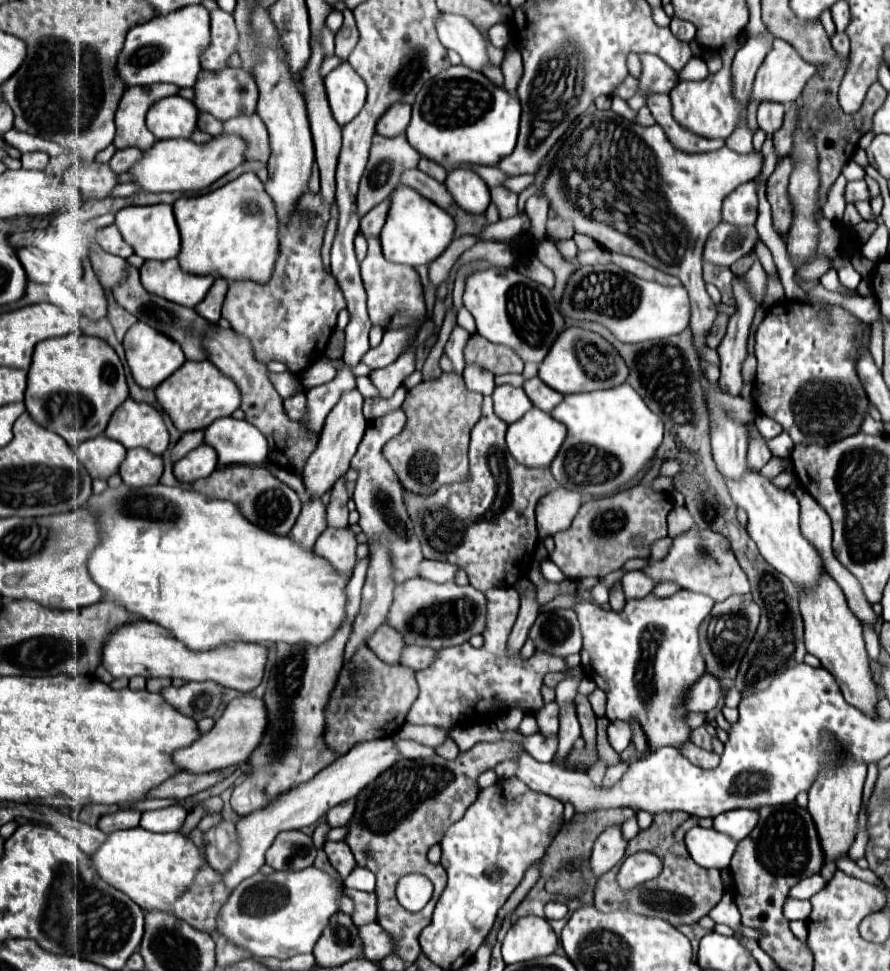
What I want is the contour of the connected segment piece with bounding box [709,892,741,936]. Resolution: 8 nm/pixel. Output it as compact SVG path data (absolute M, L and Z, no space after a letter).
M727 892L727 894L721 898L721 902L709 912L709 916L711 916L715 922L721 922L721 924L731 926L731 928L735 930L735 934L741 936L741 932L739 932L739 926L741 926L741 914L739 914L739 910L737 910L737 906L735 906L733 894Z

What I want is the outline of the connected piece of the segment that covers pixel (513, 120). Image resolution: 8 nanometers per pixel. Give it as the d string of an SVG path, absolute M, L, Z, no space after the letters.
M449 66L419 90L407 126L407 140L421 156L439 162L447 170L461 164L495 166L515 148L519 116L517 96L497 88L481 72L467 66Z

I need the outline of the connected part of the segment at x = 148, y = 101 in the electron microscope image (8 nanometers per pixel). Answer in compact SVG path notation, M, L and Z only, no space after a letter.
M155 84L155 86L129 86L119 102L115 124L115 148L141 148L147 150L155 144L155 136L145 126L145 114L149 106L165 96L173 96L179 92L175 84Z

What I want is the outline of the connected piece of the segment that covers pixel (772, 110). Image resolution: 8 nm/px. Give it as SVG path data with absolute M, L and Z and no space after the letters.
M761 102L759 110L757 110L757 122L759 128L771 136L775 130L779 130L779 126L783 124L783 114L785 114L785 106L783 104L775 104L775 102Z

